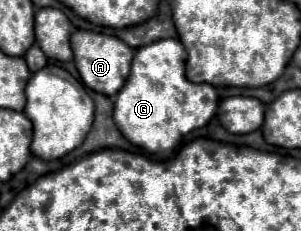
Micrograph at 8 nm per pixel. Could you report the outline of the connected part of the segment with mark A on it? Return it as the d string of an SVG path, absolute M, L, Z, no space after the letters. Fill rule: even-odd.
M76 31L70 37L70 45L74 49L74 63L80 73L80 79L88 89L96 93L104 93L108 97L116 95L118 89L122 89L126 77L130 75L130 61L134 57L132 47L128 47L122 39L114 35L104 35L96 31Z

